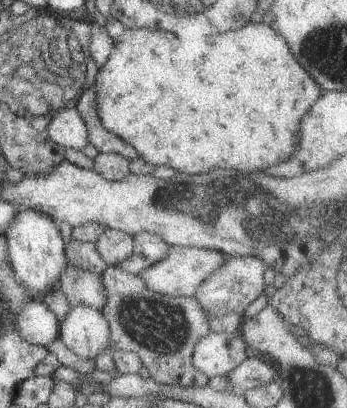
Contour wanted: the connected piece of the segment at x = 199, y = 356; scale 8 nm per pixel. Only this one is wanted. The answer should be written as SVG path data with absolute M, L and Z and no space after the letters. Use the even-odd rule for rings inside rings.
M208 333L196 344L192 364L200 372L213 376L226 376L251 353L239 333Z

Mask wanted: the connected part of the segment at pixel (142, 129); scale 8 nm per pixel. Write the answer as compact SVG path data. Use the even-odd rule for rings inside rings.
M249 22L240 30L228 30L228 32L220 32L216 36L208 36L208 38L196 38L192 34L186 34L186 36L182 36L182 40L178 36L168 34L166 31L162 32L162 30L124 28L123 33L120 34L113 46L106 64L95 73L96 108L102 126L122 138L130 146L133 146L139 156L154 167L164 164L164 166L170 166L170 168L184 174L206 174L214 168L238 170L238 172L240 170L258 172L258 170L264 170L264 168L268 170L274 164L286 162L296 152L302 118L306 116L310 106L322 94L320 86L312 80L312 76L292 56L292 52L288 50L288 44L284 42L284 38L280 38L280 34L268 23L250 24Z

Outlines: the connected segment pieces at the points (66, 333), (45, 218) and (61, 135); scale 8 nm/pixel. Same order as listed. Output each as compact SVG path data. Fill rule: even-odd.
M78 304L60 323L59 339L80 358L95 359L110 349L110 325L102 310Z
M38 208L22 210L15 214L5 233L10 265L16 274L16 282L28 292L30 298L42 301L44 295L60 288L60 274L68 259L66 258L65 245L58 228L58 222L52 220L48 214L40 212Z
M76 108L60 111L50 119L46 132L52 142L64 148L82 151L88 143L88 129Z

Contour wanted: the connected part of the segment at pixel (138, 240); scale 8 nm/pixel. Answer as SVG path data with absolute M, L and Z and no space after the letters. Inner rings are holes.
M138 233L133 236L134 250L124 262L116 266L128 274L139 275L142 270L154 266L156 262L165 260L170 245L156 234Z

